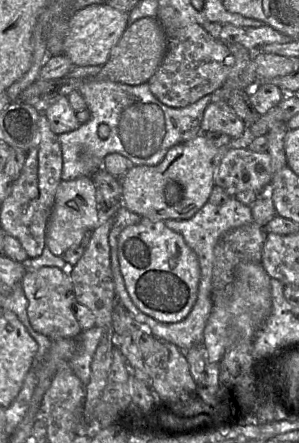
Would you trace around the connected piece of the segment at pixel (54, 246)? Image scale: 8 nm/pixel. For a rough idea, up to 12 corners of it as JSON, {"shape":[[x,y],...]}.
{"shape":[[91,177],[62,180],[46,246],[62,257],[98,225]]}

